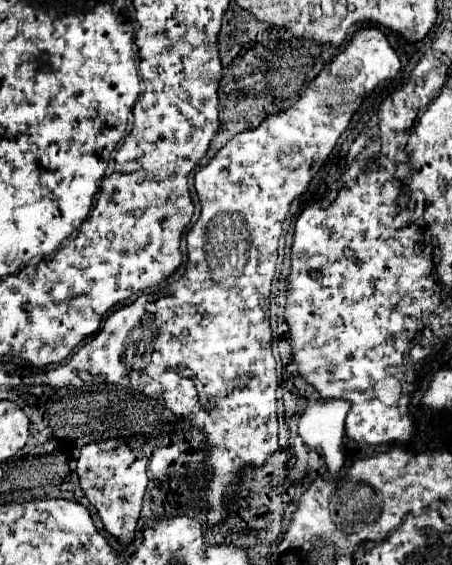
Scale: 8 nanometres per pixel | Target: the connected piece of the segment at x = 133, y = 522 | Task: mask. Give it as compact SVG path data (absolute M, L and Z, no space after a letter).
M97 443L82 447L78 459L78 477L80 487L90 501L90 505L98 511L104 529L114 535L120 543L128 545L134 539L140 509L142 509L144 491L148 485L146 477L146 457L138 457L130 447L102 451Z

